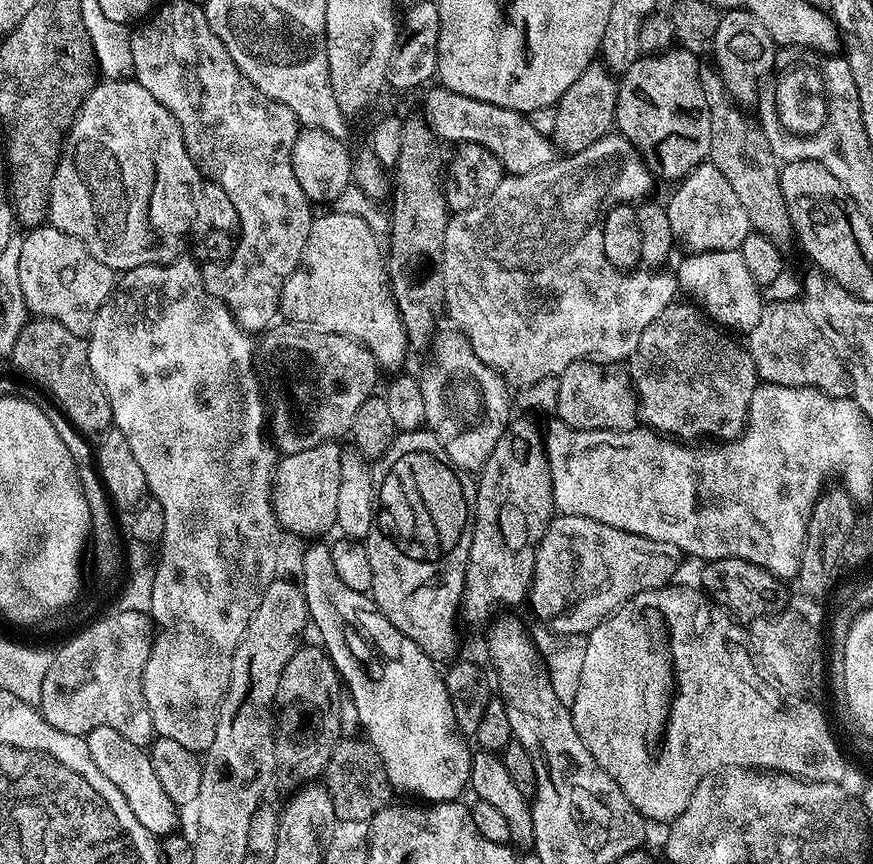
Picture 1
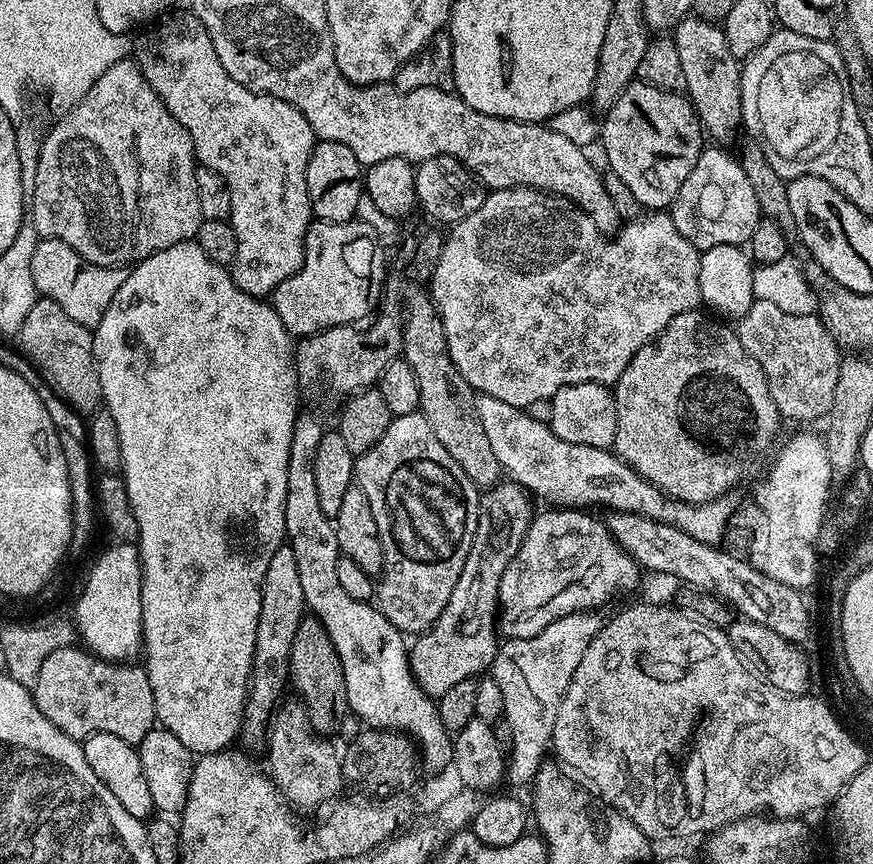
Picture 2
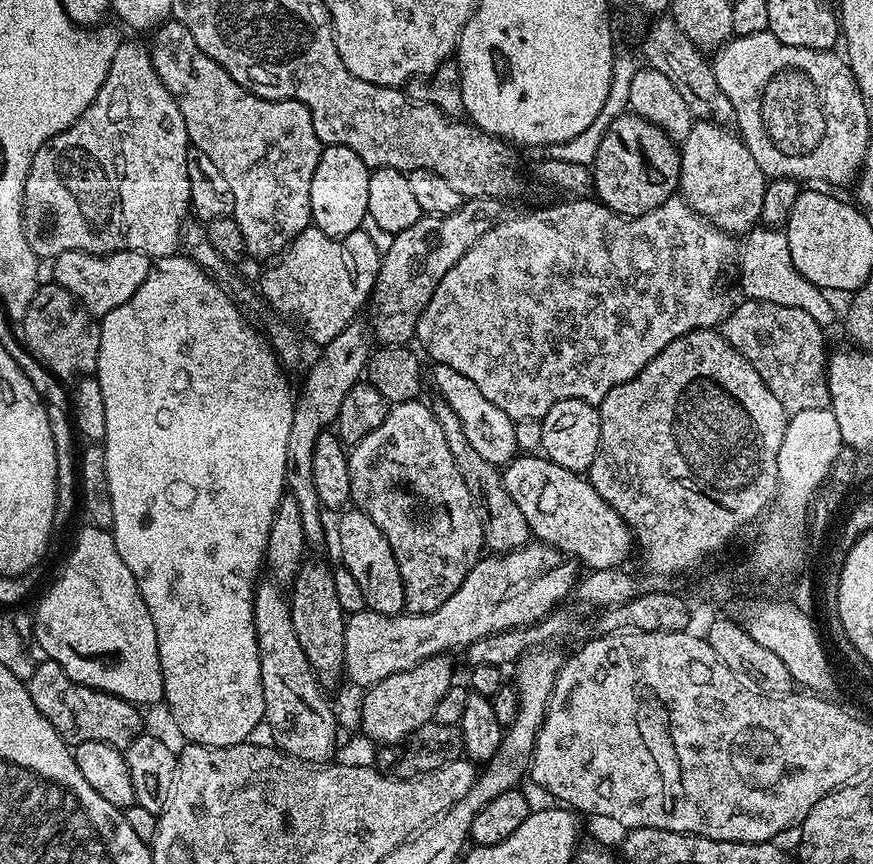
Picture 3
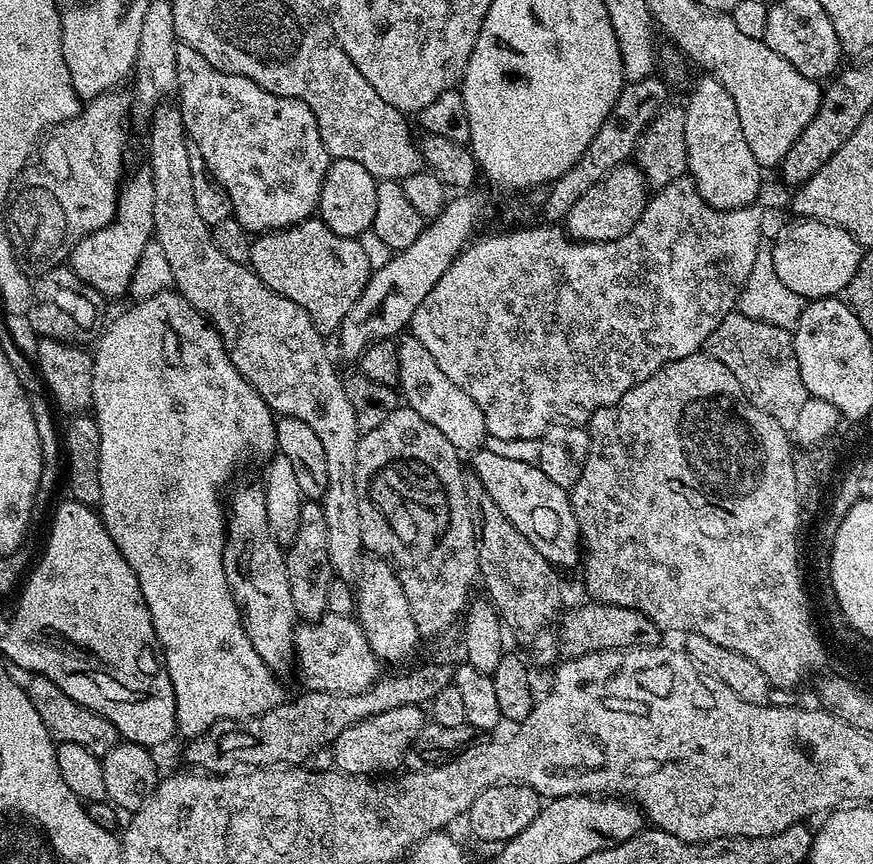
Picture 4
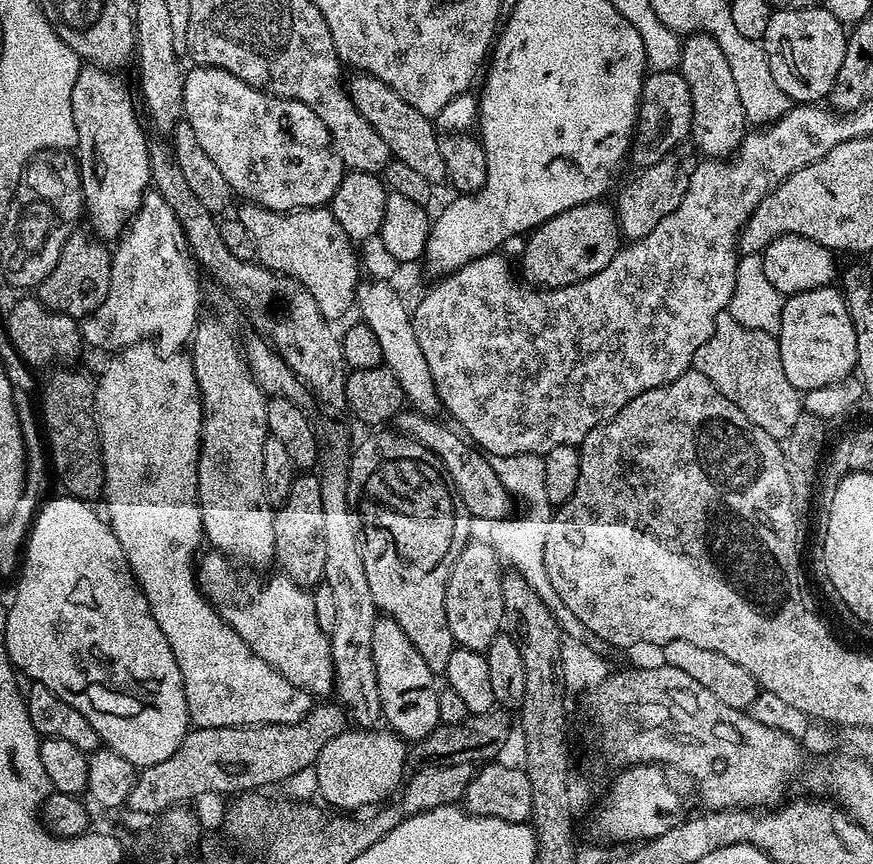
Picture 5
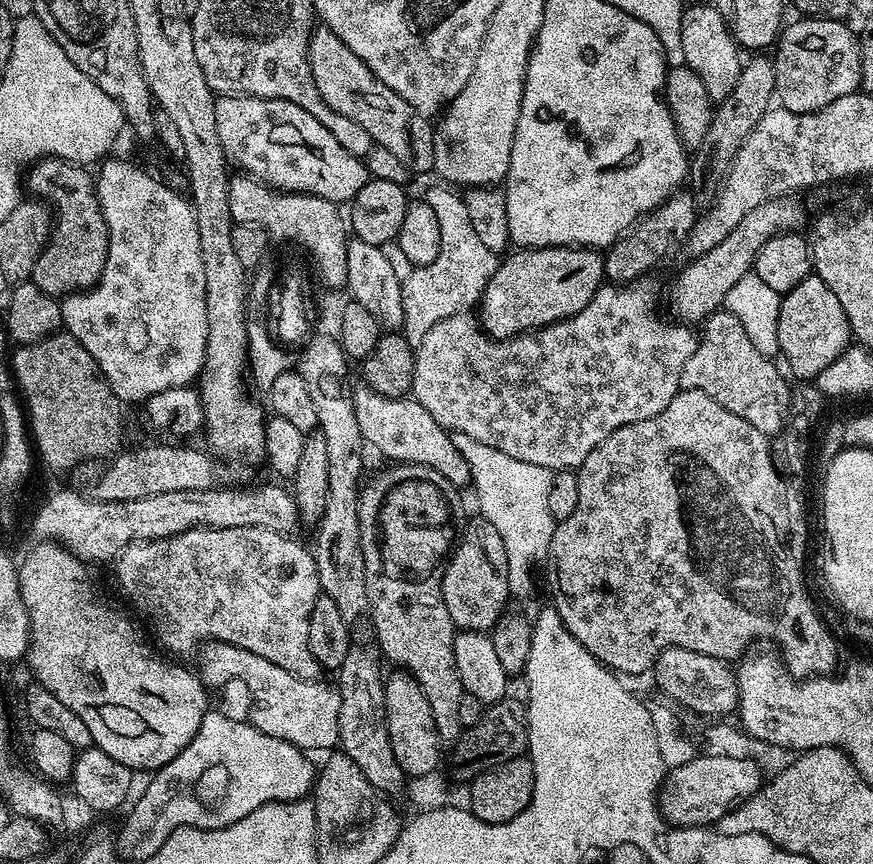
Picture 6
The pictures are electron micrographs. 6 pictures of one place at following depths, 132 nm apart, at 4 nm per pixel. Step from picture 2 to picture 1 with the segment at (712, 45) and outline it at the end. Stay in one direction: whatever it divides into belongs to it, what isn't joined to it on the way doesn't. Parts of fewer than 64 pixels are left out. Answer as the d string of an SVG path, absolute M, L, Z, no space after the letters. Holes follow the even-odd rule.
M708 66L701 71L700 81L706 94L706 102L710 110L710 150L708 160L722 170L726 182L738 196L738 202L746 210L748 227L753 232L760 232L775 244L784 246L793 235L792 219L786 210L786 202L780 189L780 168L778 161L768 148L763 131L755 123L750 124L737 107L715 67Z

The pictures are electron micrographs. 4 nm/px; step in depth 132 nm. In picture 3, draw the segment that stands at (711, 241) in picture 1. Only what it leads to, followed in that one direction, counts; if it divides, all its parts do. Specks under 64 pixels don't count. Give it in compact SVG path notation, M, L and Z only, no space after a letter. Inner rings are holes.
M697 120L692 125L690 134L679 145L680 150L680 187L682 199L713 226L729 234L743 234L760 224L762 214L762 194L766 177L764 171L754 162L754 154L745 146L743 140L732 128L723 128L720 124L711 124Z

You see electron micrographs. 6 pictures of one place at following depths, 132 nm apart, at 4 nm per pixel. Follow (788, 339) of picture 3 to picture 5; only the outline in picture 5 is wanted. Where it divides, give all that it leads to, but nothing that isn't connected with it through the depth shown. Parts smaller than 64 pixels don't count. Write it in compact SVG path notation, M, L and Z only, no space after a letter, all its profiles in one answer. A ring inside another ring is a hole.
M725 311L718 314L714 322L714 334L698 350L692 359L692 368L695 371L706 374L754 426L762 426L766 434L770 434L774 439L781 442L787 441L790 430L794 430L794 422L802 415L802 393L799 388L790 386L790 378L786 378L786 370L782 370L782 354L780 353L779 339L773 333L762 332L760 330L750 330L742 326L742 322L734 322L734 318L729 312Z

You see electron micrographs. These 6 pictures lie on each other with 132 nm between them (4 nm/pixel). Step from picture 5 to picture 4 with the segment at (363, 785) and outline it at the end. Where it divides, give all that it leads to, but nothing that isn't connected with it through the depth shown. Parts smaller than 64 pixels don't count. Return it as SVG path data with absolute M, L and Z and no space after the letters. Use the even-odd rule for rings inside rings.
M421 705L398 706L394 710L385 710L382 714L374 714L354 726L350 730L342 730L336 743L331 745L330 753L336 759L335 767L345 776L375 777L377 774L388 774L404 760L404 752L411 749L414 738L424 729L426 712Z

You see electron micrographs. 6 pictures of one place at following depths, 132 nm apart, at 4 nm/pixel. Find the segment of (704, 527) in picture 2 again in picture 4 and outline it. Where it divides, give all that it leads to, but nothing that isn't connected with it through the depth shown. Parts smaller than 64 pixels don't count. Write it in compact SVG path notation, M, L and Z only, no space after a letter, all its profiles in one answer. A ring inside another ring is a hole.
M405 335L399 341L397 348L399 350L398 388L405 405L425 418L426 422L433 423L442 434L445 434L457 451L471 454L483 449L488 436L488 427L486 418L482 410L478 410L474 398L470 398L466 391L459 389L439 369L437 362L430 357L430 352L418 342L415 336Z

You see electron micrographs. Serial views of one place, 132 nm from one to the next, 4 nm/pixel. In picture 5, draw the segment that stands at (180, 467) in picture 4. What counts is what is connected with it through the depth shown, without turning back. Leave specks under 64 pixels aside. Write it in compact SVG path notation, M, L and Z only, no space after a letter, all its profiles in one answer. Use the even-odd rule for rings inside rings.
M141 342L138 344L132 344L129 348L122 348L119 352L115 353L111 357L112 360L104 368L104 373L98 376L96 380L96 424L100 428L100 449L102 450L102 458L104 459L104 491L102 493L103 499L108 499L108 512L106 511L106 519L109 524L112 525L112 532L118 538L118 542L122 546L122 550L126 554L128 559L128 565L130 570L136 576L136 582L139 584L141 590L144 591L144 596L148 600L150 610L154 614L154 620L158 622L158 626L161 627L162 633L165 634L169 640L170 649L174 652L174 658L177 659L178 669L181 670L182 682L185 684L185 696L186 706L189 710L189 718L191 723L198 728L243 728L245 726L251 726L253 724L293 724L298 722L302 718L306 718L308 713L312 711L314 707L314 698L306 690L302 690L298 686L294 686L290 682L286 682L286 678L282 678L282 674L278 674L278 670L274 670L266 662L262 662L262 658L258 658L258 654L254 654L250 650L250 646L246 646L246 642L242 642L242 638L228 623L224 621L222 617L216 612L215 606L212 601L208 599L205 593L201 592L199 584L196 582L196 569L198 567L198 553L201 551L200 543L205 543L206 537L204 534L204 527L202 526L202 514L200 513L200 503L196 501L198 498L198 458L200 457L200 435L202 434L202 426L204 425L204 401L200 394L200 387L196 381L196 374L194 372L194 366L192 365L191 359L184 354L168 354L164 355L161 353L159 347L152 342Z

